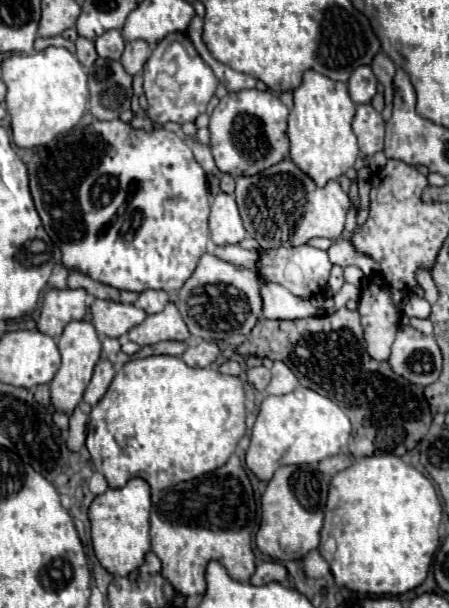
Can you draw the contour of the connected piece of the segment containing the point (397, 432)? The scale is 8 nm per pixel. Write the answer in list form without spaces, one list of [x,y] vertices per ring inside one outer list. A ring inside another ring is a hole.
[[[342,307],[330,315],[308,319],[260,319],[250,337],[236,347],[236,353],[242,357],[254,355],[284,361],[304,387],[332,399],[352,421],[354,457],[382,453],[402,457],[414,449],[430,429],[432,415],[422,387],[396,375],[386,361],[376,361],[368,355],[358,311]]]

